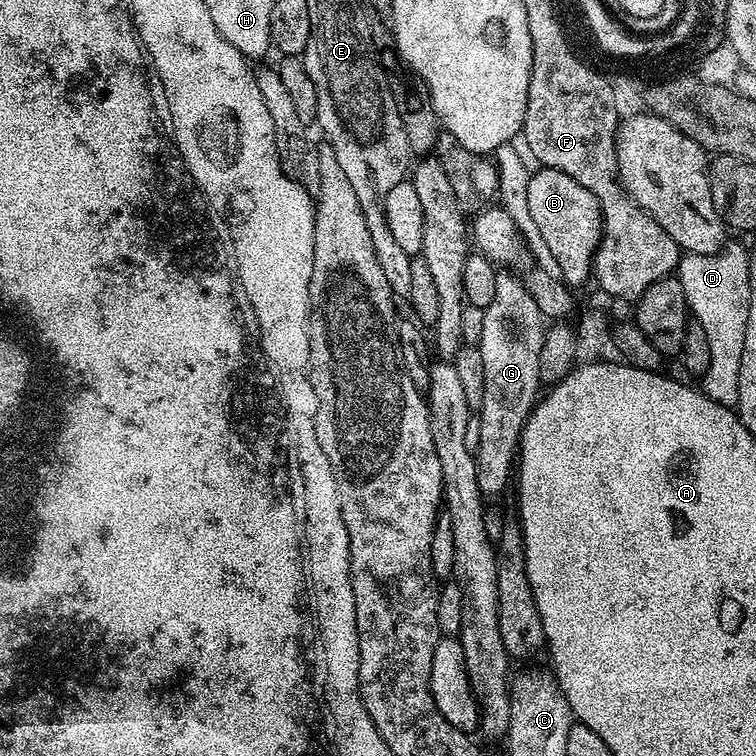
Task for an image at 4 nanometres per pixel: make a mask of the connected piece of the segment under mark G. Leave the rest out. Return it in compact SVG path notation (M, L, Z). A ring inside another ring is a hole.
M497 275L494 302L484 309L482 338L478 342L484 371L484 397L478 409L481 432L474 455L478 489L485 498L506 491L508 479L511 476L513 479L520 435L541 391L540 359L545 331L546 317L529 294L525 281L520 276Z

